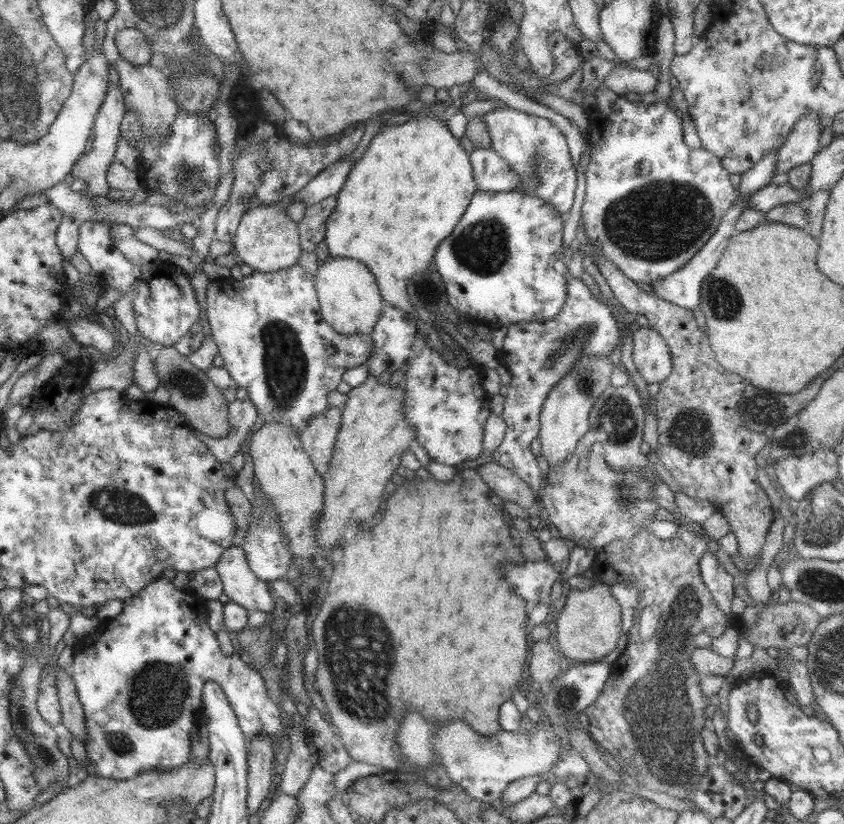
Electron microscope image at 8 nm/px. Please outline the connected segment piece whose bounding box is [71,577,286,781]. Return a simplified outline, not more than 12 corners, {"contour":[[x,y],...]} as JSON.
{"contour":[[166,578],[79,637],[98,776],[174,770],[202,687],[244,738],[286,733],[262,675],[224,656],[200,591]]}

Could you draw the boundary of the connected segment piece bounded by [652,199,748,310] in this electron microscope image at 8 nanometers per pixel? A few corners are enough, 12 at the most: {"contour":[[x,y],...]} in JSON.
{"contour":[[732,203],[704,247],[652,284],[656,296],[690,310],[747,209]]}

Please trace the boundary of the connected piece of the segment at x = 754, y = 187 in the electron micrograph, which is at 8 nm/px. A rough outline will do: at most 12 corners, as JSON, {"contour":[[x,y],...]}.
{"contour":[[777,152],[766,153],[742,174],[739,196],[747,200],[772,181]]}

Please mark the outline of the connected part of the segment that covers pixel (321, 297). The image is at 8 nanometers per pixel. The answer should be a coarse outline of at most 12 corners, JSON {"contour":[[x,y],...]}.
{"contour":[[330,256],[313,281],[322,318],[371,334],[384,300],[367,266]]}

